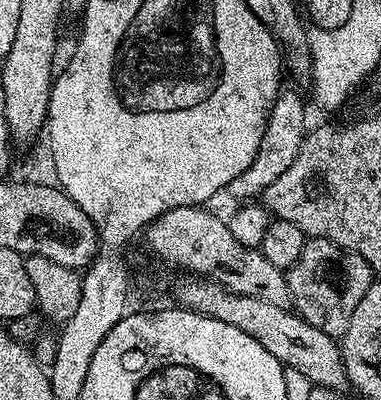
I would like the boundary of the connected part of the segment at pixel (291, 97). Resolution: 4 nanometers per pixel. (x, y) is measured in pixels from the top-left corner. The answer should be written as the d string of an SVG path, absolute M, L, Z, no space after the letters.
M284 88L273 103L265 135L261 135L261 147L253 163L249 163L249 167L245 167L245 171L241 171L241 175L237 175L237 179L227 185L226 192L235 197L243 197L239 199L258 198L265 187L269 187L269 183L274 183L281 175L285 175L285 171L289 171L289 167L293 167L293 159L297 159L308 132L307 109L303 106L302 99L293 90Z

